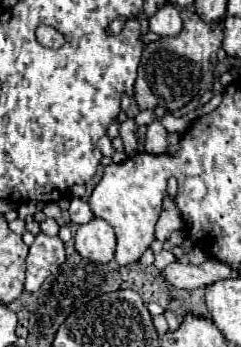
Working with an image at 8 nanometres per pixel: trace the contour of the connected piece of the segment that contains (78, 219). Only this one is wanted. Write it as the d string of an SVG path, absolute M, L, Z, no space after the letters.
M73 198L73 200L71 200L69 214L71 214L71 222L77 224L77 226L87 224L87 222L91 222L91 220L95 218L93 212L91 212L91 208L89 208L89 204L83 202L81 198Z

